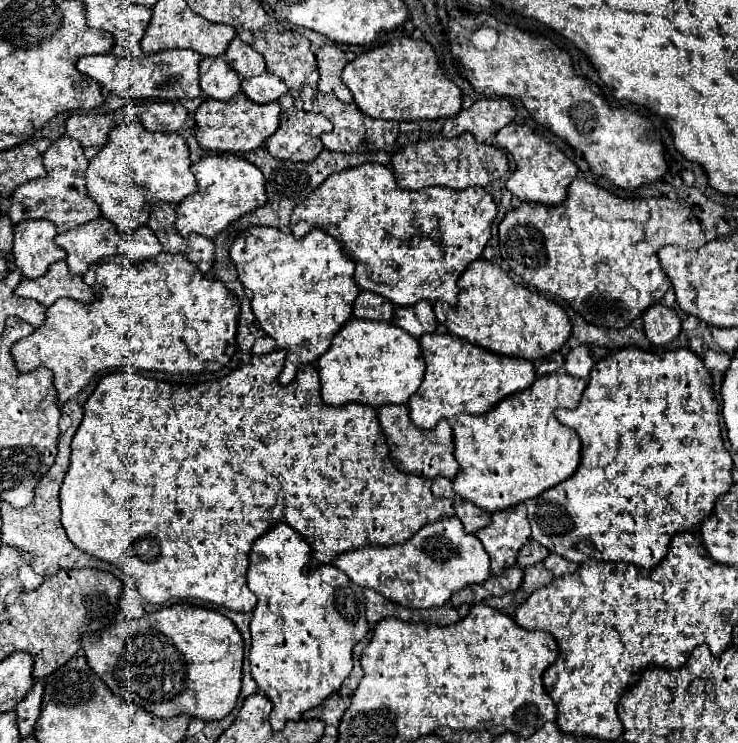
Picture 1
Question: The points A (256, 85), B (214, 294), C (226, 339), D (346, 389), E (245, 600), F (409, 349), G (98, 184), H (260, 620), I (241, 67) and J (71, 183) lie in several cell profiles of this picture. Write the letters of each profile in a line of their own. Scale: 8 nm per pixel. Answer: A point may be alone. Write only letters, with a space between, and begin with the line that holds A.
A
B C
D F
E
G
H
I
J

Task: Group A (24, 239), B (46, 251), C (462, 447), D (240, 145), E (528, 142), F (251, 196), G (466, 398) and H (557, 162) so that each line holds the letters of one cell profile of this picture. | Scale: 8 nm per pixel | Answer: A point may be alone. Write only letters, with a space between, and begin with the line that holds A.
A B
C
D
E H
F
G

